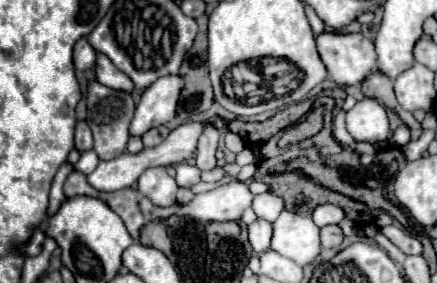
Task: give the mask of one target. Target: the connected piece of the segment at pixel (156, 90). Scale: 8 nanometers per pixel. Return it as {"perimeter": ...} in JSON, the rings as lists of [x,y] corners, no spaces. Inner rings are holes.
{"perimeter":[[[169,75],[157,79],[149,89],[143,91],[141,101],[135,109],[135,117],[131,121],[131,135],[143,135],[151,127],[163,125],[175,117],[179,93],[183,89],[185,81],[181,81],[181,75]]]}

